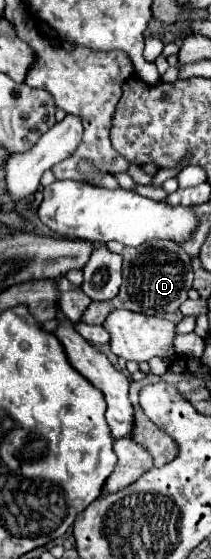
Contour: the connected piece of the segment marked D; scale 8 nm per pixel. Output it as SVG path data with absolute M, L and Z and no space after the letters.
M115 241L107 243L109 251L119 253L125 259L125 279L119 289L119 295L105 303L91 303L83 313L85 323L103 325L107 315L115 309L129 309L143 315L167 315L175 313L179 305L187 299L187 291L193 283L191 257L173 241L149 241L139 247L125 247Z

